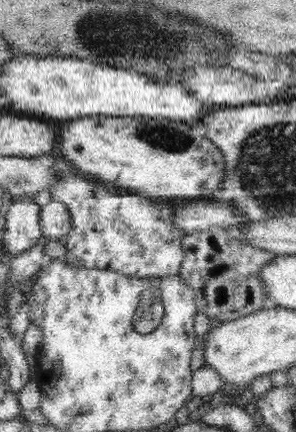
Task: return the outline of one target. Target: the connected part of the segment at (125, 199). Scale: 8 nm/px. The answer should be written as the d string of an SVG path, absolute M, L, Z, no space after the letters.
M65 160L59 161L63 168L63 177L55 188L51 189L51 199L63 201L73 216L73 231L63 237L69 253L65 261L73 267L99 268L115 270L128 276L140 278L165 277L165 275L180 275L183 263L183 237L190 233L175 224L175 208L177 200L168 197L143 197L131 195L129 192L119 192L105 183L79 178L70 171L71 164Z

